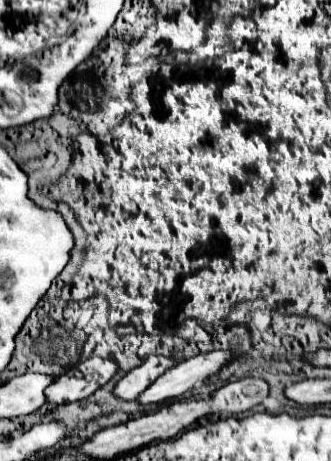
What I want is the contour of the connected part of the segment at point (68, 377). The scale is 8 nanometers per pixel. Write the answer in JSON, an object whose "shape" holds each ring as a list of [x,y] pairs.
{"shape":[[[90,357],[74,367],[70,367],[50,389],[46,397],[52,403],[70,403],[90,397],[98,387],[106,385],[118,373],[118,363],[114,359]]]}

